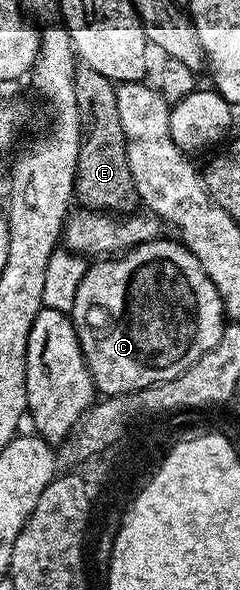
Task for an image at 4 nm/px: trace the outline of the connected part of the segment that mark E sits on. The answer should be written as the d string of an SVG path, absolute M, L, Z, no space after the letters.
M75 67L76 106L82 123L80 150L76 158L74 194L83 209L107 214L134 214L140 201L128 166L124 129L120 124L115 81L97 70Z

